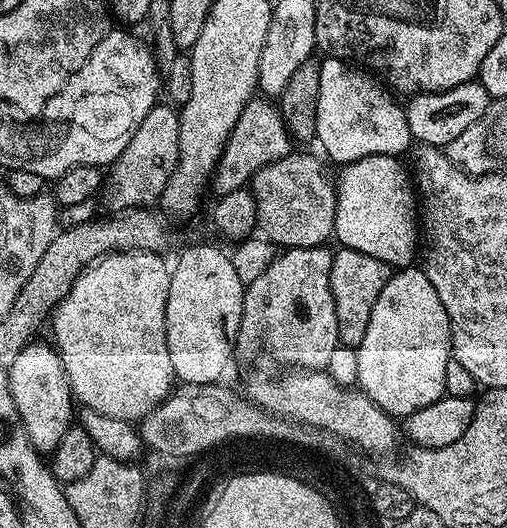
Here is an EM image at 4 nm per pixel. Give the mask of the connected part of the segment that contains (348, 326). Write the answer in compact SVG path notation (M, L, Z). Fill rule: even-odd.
M341 247L334 252L331 295L335 301L335 323L340 344L356 347L363 343L363 335L367 335L367 323L371 323L371 307L375 307L375 299L379 299L379 291L383 291L390 276L391 266L371 255L363 255L363 251Z

